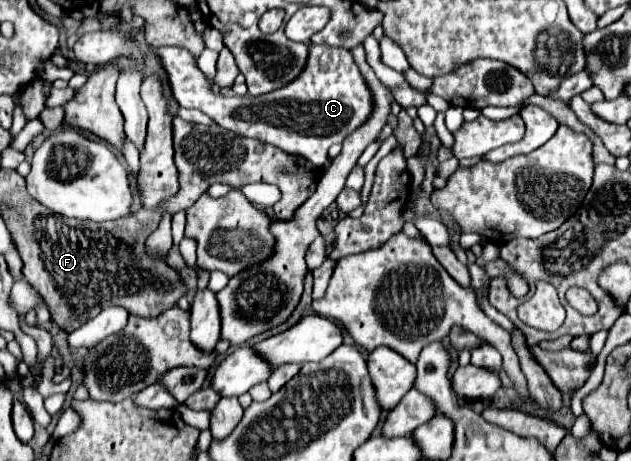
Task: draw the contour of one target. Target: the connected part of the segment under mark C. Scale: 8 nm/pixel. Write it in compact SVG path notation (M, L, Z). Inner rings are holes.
M310 44L308 64L304 74L284 86L284 90L274 90L264 96L242 96L226 98L212 92L212 82L196 66L196 58L186 48L158 48L158 56L170 76L170 86L174 98L182 108L202 110L206 116L216 120L222 128L242 134L246 138L256 138L260 142L274 144L288 154L298 154L310 160L316 168L328 170L330 158L328 148L332 144L342 144L348 134L358 130L374 110L374 96L368 88L358 64L350 50L316 46Z

